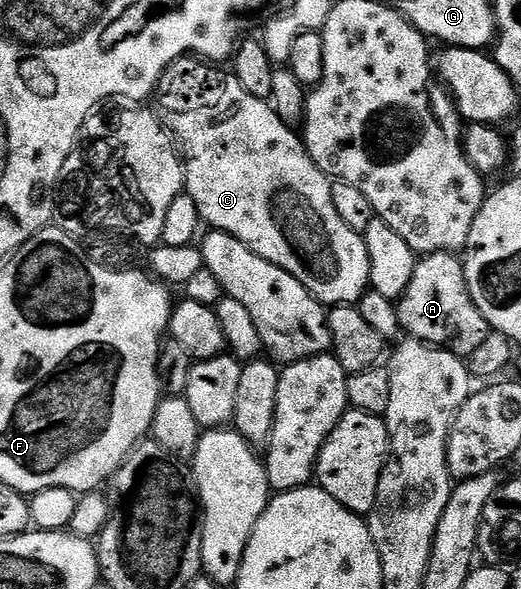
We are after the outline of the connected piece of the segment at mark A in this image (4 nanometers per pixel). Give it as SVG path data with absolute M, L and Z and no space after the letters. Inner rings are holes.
M450 252L427 254L418 258L412 284L408 284L396 302L398 324L417 342L441 346L443 350L451 350L457 358L468 360L492 331L468 292L465 265L454 258L457 257Z

